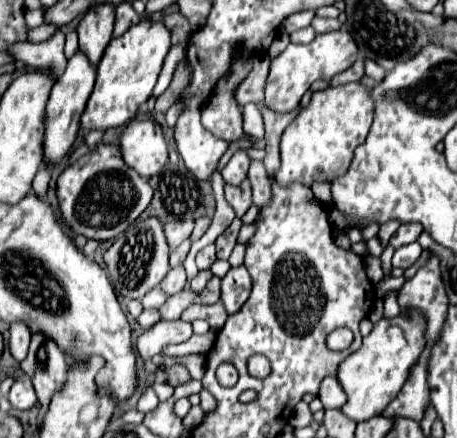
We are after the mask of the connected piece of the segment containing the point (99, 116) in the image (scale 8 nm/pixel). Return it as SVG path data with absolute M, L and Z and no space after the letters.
M141 20L123 36L113 38L103 54L103 60L97 66L97 82L81 116L81 128L107 130L127 124L127 120L131 120L137 114L139 106L151 96L169 48L171 32L161 22Z

